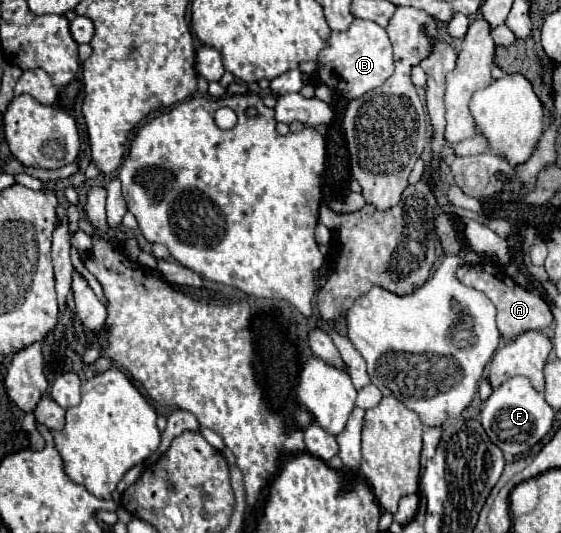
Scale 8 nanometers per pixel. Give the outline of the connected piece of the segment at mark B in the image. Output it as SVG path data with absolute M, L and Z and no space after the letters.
M354 19L346 31L332 31L330 39L326 41L326 47L318 53L316 63L318 63L318 71L314 75L316 85L330 87L332 73L338 79L336 91L348 101L358 99L366 91L380 87L394 73L392 45L388 41L386 29L366 19Z

